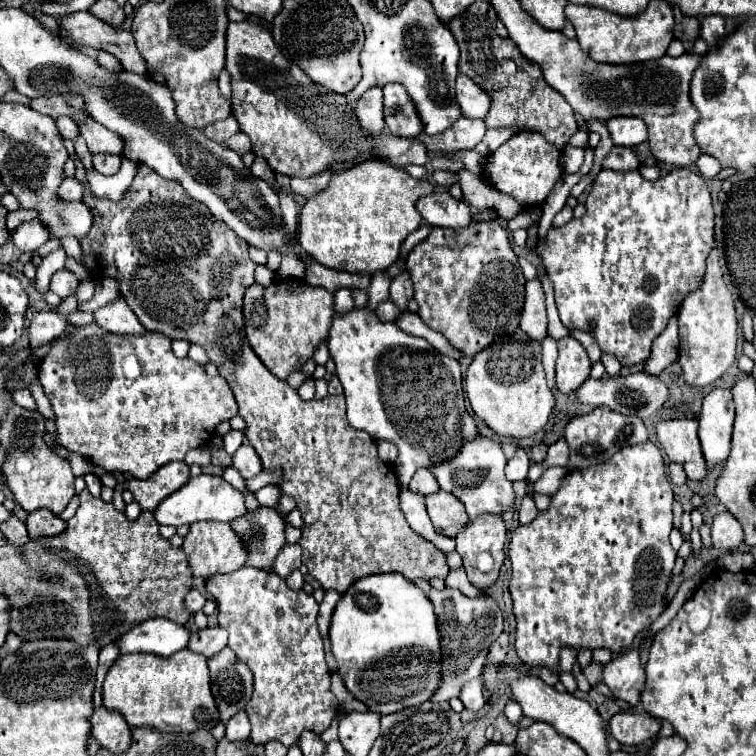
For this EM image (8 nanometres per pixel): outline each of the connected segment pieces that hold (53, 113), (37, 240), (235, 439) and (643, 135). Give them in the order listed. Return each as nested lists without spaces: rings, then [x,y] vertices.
[[[53,97],[53,99],[33,99],[33,101],[29,101],[29,107],[35,109],[35,111],[39,111],[39,113],[45,113],[45,115],[49,115],[49,117],[53,117],[53,119],[57,119],[59,115],[75,115],[77,119],[87,117],[85,111],[77,111],[77,109],[67,107],[67,103],[65,103],[63,97]]]
[[[33,219],[29,223],[19,225],[19,229],[11,235],[13,243],[27,253],[35,253],[47,239],[49,239],[49,231],[47,227],[43,227],[43,223],[39,223],[39,219]]]
[[[229,431],[225,437],[223,437],[223,441],[225,441],[225,451],[229,453],[229,455],[233,455],[241,445],[243,445],[243,433],[241,431]]]
[[[613,117],[607,121],[607,129],[615,145],[635,147],[647,141],[647,127],[639,117]]]

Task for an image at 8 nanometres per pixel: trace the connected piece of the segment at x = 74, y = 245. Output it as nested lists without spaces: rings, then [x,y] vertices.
[[[66,236],[60,239],[62,247],[68,256],[73,257],[77,262],[81,261],[83,252],[78,240],[72,236]]]

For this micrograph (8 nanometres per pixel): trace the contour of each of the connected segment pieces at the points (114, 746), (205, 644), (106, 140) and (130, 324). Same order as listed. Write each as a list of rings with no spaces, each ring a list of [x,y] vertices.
[[[97,707],[89,719],[93,725],[93,737],[101,747],[113,753],[125,753],[131,745],[131,727],[123,719],[121,713],[109,711],[105,707]]]
[[[213,627],[213,629],[203,629],[203,631],[191,633],[189,649],[195,653],[213,657],[223,647],[227,647],[227,629],[223,629],[223,627]]]
[[[91,117],[79,123],[79,131],[85,137],[85,143],[93,155],[95,153],[111,153],[111,155],[123,153],[121,139],[115,133],[111,133],[109,129],[105,129],[103,125],[99,125],[97,121],[93,121]]]
[[[117,299],[99,311],[95,311],[95,323],[115,335],[141,335],[145,327],[139,323],[135,313],[127,307],[123,299]]]

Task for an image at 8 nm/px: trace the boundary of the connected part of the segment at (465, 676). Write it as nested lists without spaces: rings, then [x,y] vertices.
[[[445,587],[443,591],[431,589],[427,595],[435,607],[443,647],[443,681],[439,691],[433,695],[433,701],[449,701],[451,697],[459,697],[465,681],[481,677],[489,647],[503,631],[503,617],[497,601],[491,597],[469,599],[461,591],[449,587]]]

